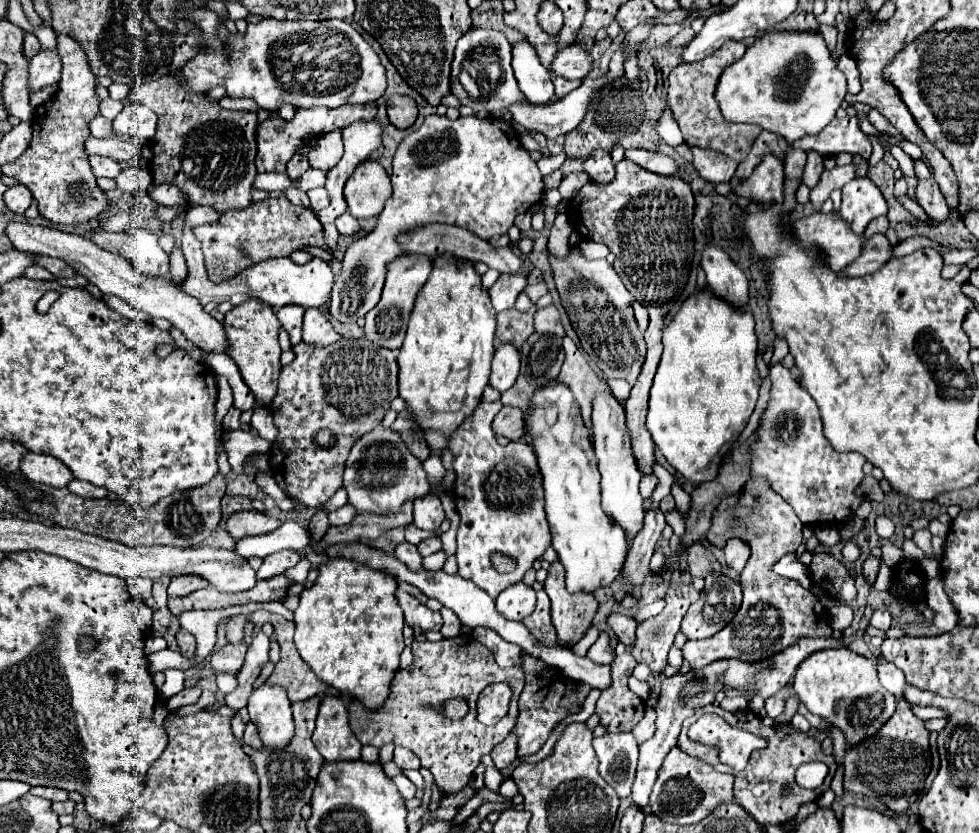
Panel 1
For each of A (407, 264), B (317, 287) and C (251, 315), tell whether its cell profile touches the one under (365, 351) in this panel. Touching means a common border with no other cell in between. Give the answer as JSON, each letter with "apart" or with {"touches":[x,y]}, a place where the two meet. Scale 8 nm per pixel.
{"A":{"touches":[379,345]},"B":"apart","C":{"touches":[276,387]}}

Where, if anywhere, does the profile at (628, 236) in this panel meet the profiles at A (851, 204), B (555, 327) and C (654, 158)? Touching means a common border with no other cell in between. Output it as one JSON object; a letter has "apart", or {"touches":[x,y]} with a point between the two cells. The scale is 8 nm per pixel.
{"A":"apart","B":"apart","C":{"touches":[648,169]}}

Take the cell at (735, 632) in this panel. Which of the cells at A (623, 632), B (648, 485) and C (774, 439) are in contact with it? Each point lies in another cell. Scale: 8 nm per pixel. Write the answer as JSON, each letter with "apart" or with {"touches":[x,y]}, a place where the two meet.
{"A":"apart","B":"apart","C":{"touches":[781,497]}}

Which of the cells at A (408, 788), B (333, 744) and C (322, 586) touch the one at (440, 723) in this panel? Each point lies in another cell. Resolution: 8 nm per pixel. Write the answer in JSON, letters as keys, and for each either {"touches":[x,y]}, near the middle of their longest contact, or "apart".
{"A":"apart","B":{"touches":[349,724]},"C":{"touches":[384,701]}}

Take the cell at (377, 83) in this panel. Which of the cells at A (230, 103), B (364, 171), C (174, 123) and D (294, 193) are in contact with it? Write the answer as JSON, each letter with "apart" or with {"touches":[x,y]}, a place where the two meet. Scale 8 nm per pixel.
{"A":{"touches":[243,97]},"B":"apart","C":{"touches":[188,90]},"D":"apart"}

